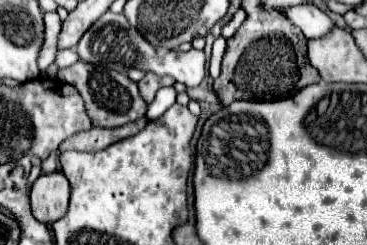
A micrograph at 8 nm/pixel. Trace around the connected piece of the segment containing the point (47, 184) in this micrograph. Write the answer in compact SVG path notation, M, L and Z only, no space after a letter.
M62 172L42 174L30 192L32 214L42 224L52 224L66 216L70 204L70 184Z

